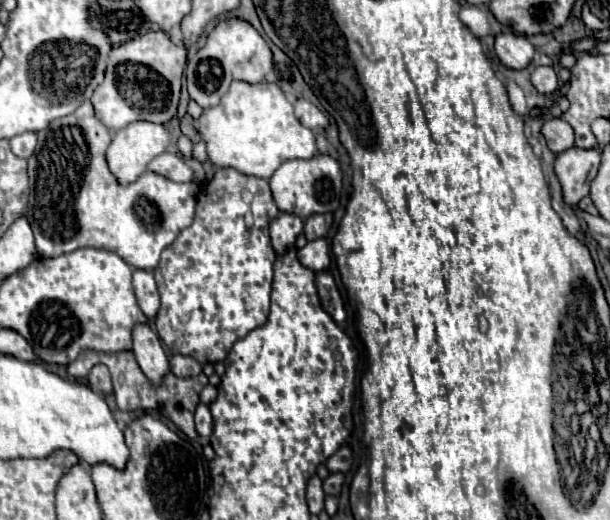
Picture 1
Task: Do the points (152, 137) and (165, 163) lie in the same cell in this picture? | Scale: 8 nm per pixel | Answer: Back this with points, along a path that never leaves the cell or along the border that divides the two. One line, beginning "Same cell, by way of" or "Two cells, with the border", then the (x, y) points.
Two cells, with the border (147, 171), (148, 164), (156, 156), (163, 154), (165, 151), (169, 149)

